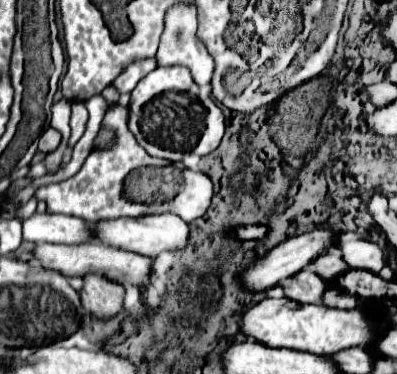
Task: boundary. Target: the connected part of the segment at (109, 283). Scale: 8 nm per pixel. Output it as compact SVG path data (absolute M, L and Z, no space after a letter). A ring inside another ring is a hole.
M86 274L84 288L80 290L82 306L98 318L116 316L122 310L122 294L124 286L102 274Z

